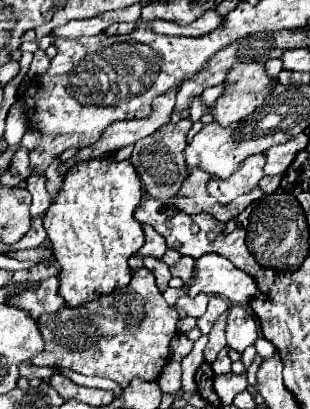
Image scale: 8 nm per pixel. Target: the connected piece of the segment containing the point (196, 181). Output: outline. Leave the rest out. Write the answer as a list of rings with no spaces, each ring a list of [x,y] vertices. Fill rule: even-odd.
[[[194,169],[188,179],[184,181],[182,189],[180,189],[180,201],[176,201],[176,207],[180,211],[186,211],[186,213],[210,213],[214,215],[218,221],[226,223],[230,221],[232,217],[240,215],[252,201],[260,199],[264,193],[260,187],[254,187],[248,197],[238,197],[236,203],[232,203],[232,207],[224,207],[220,205],[214,197],[210,197],[206,193],[206,183],[208,183],[208,173],[200,171],[200,169]]]

